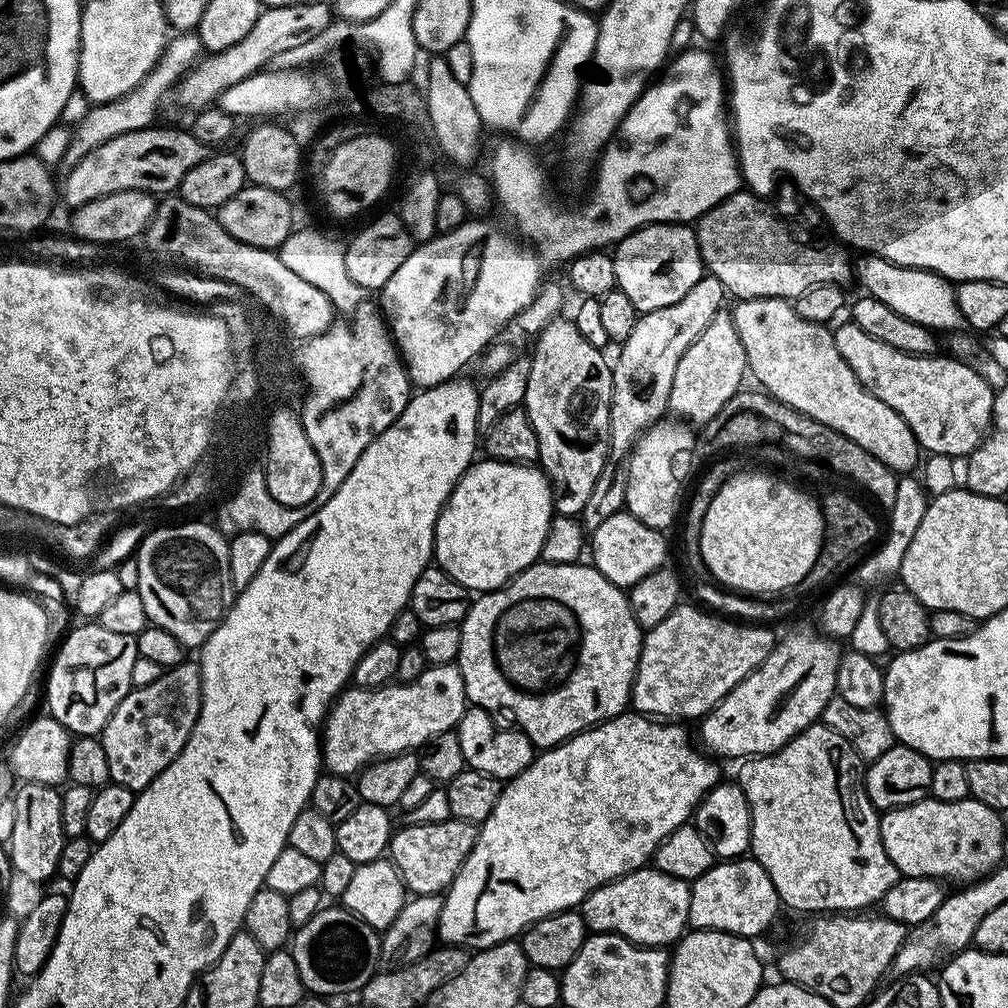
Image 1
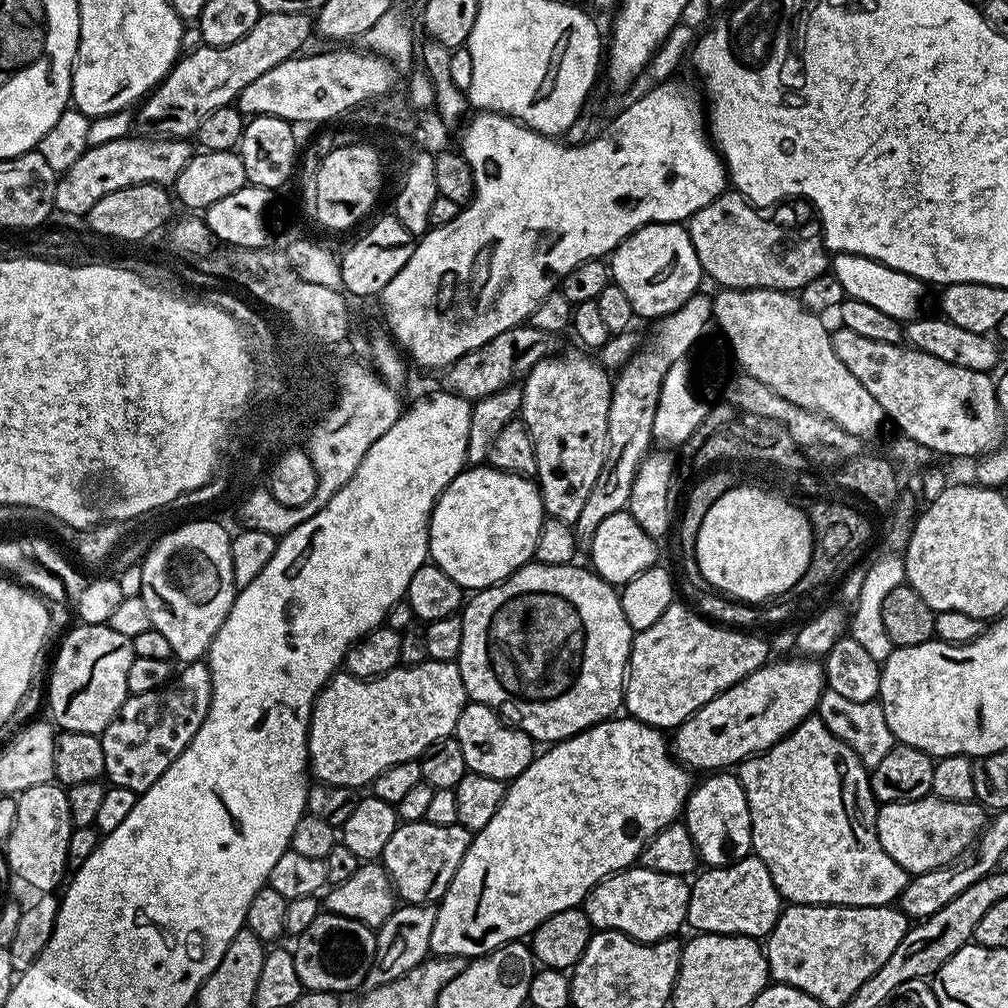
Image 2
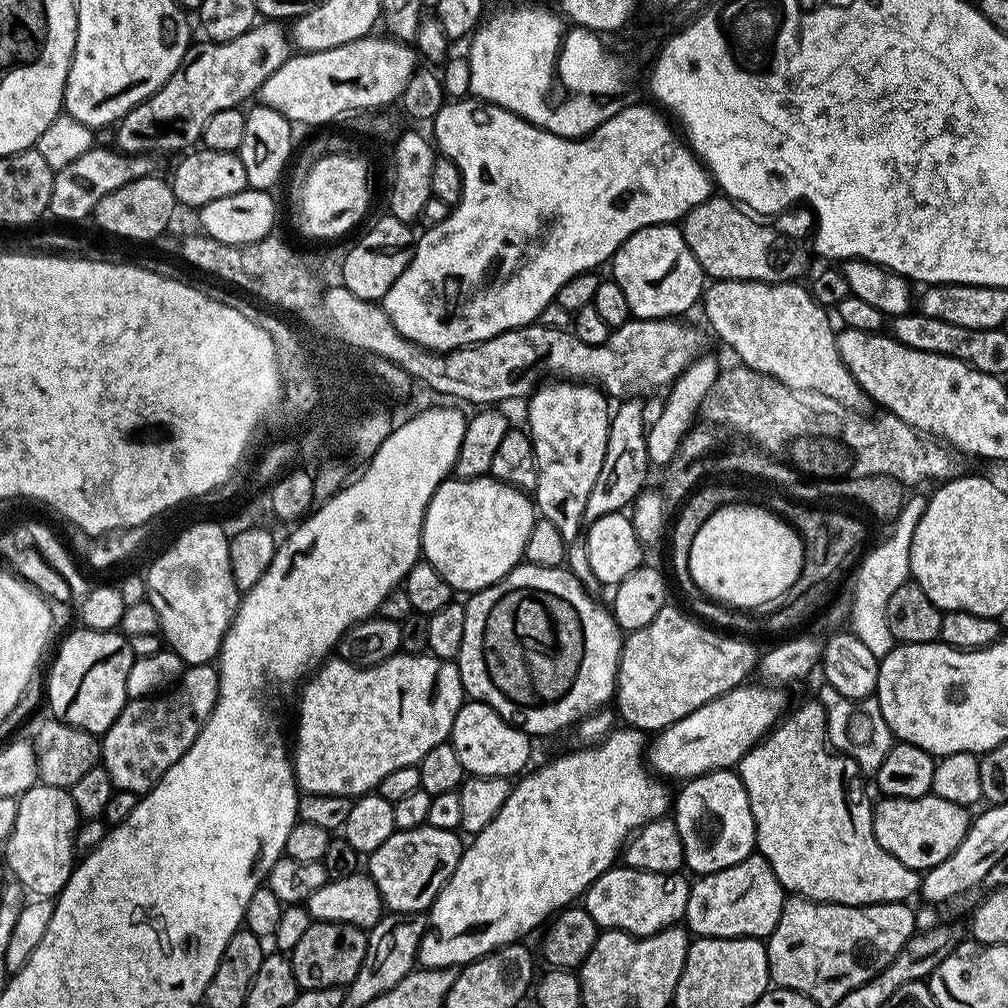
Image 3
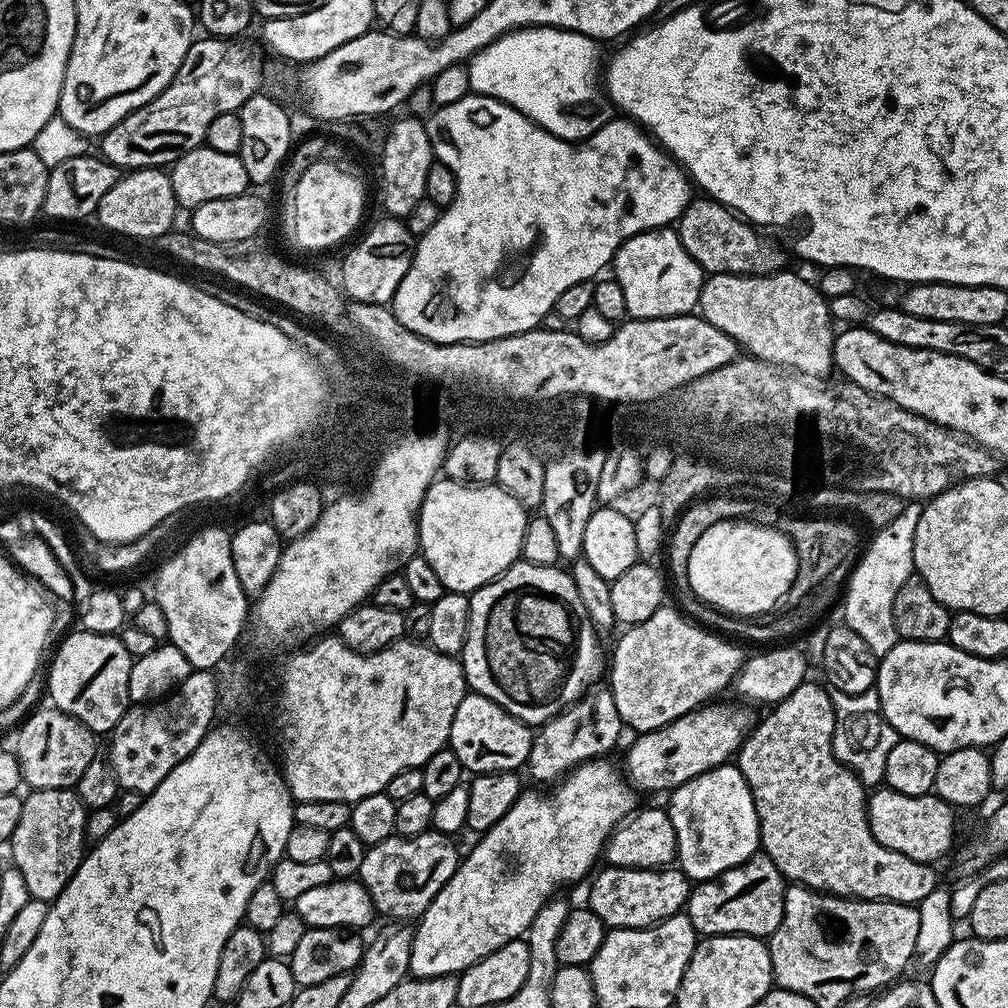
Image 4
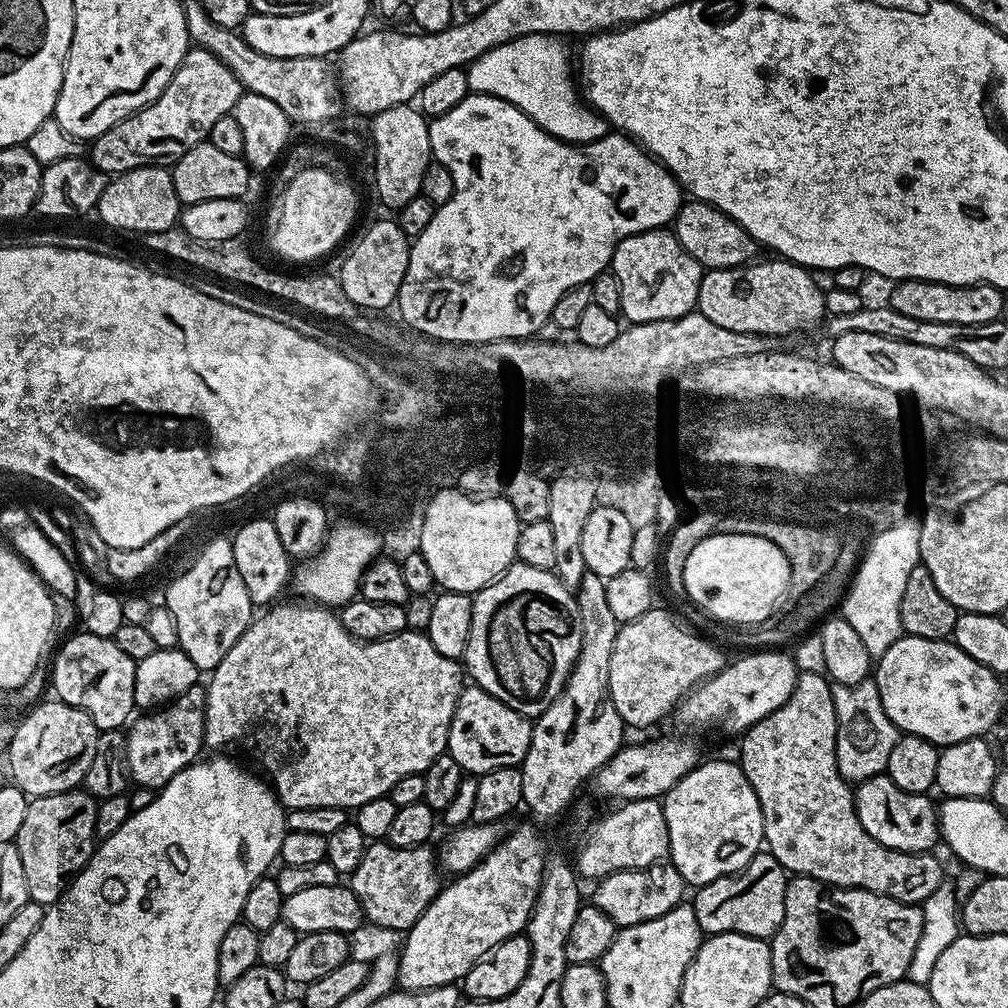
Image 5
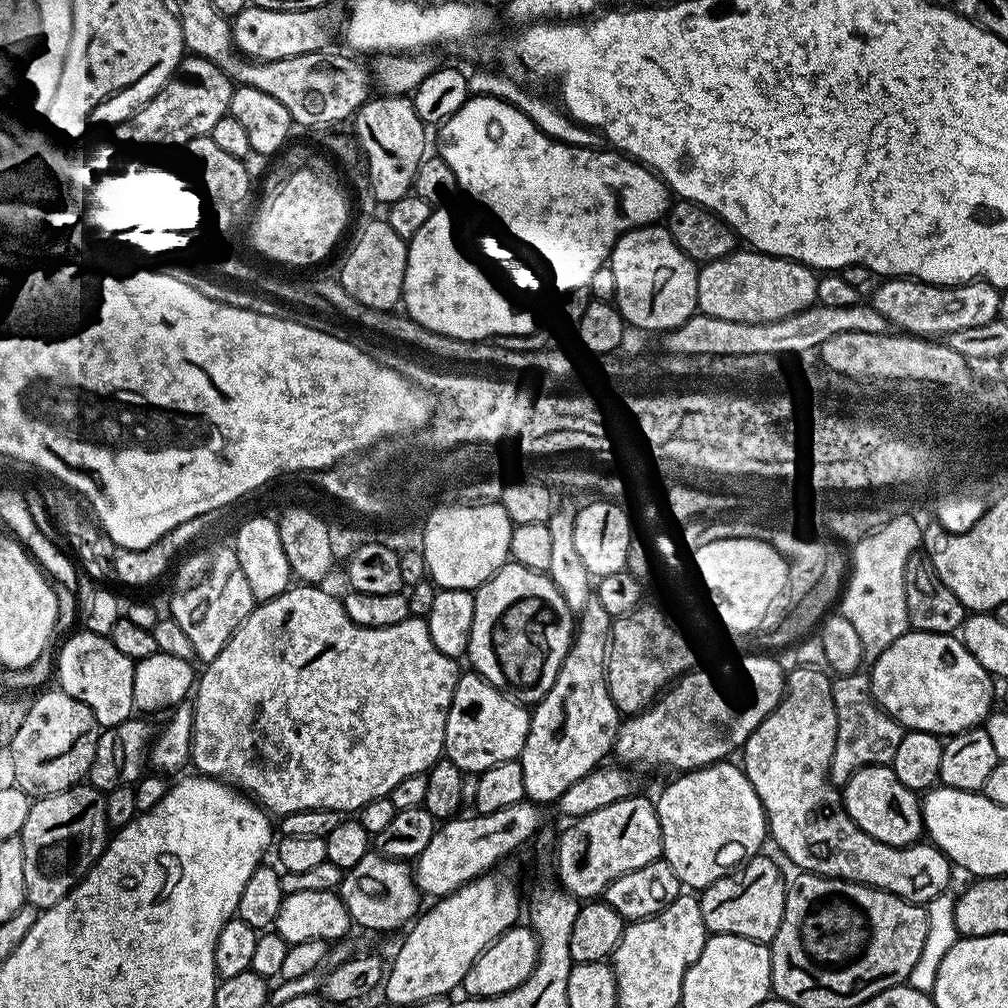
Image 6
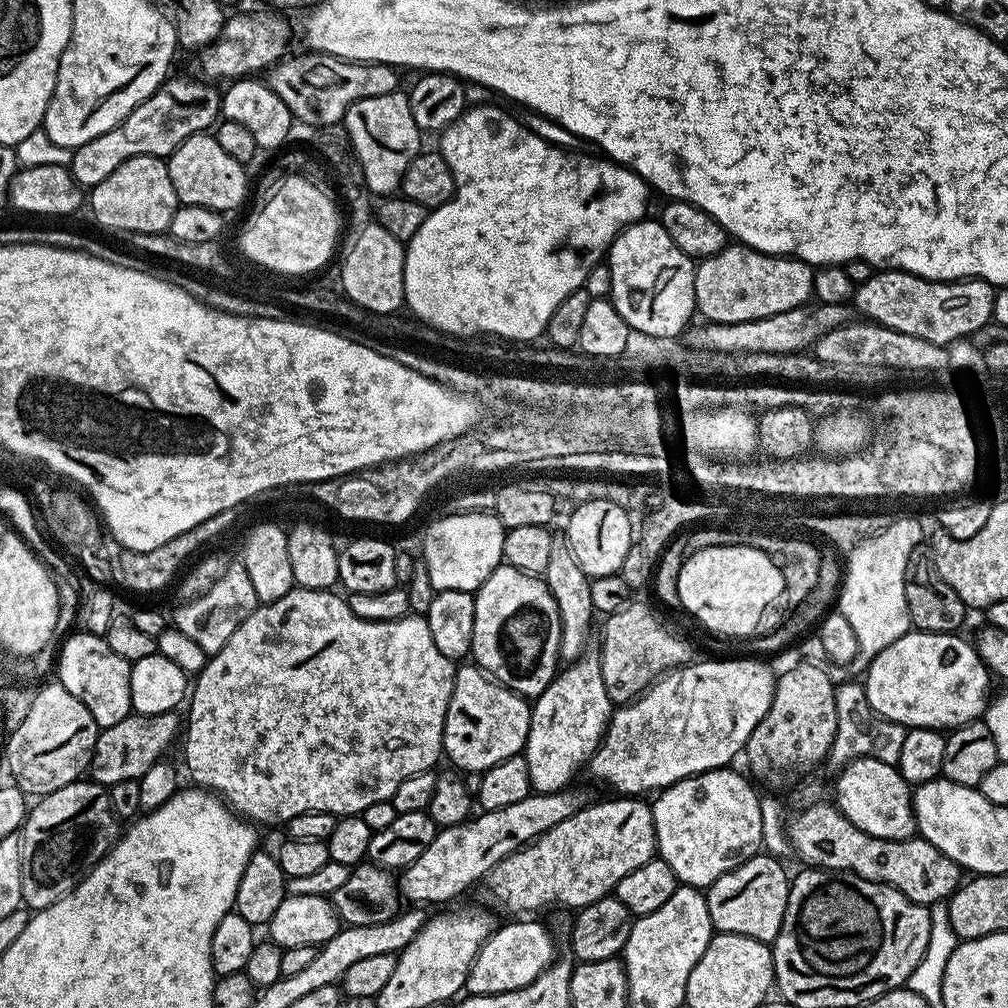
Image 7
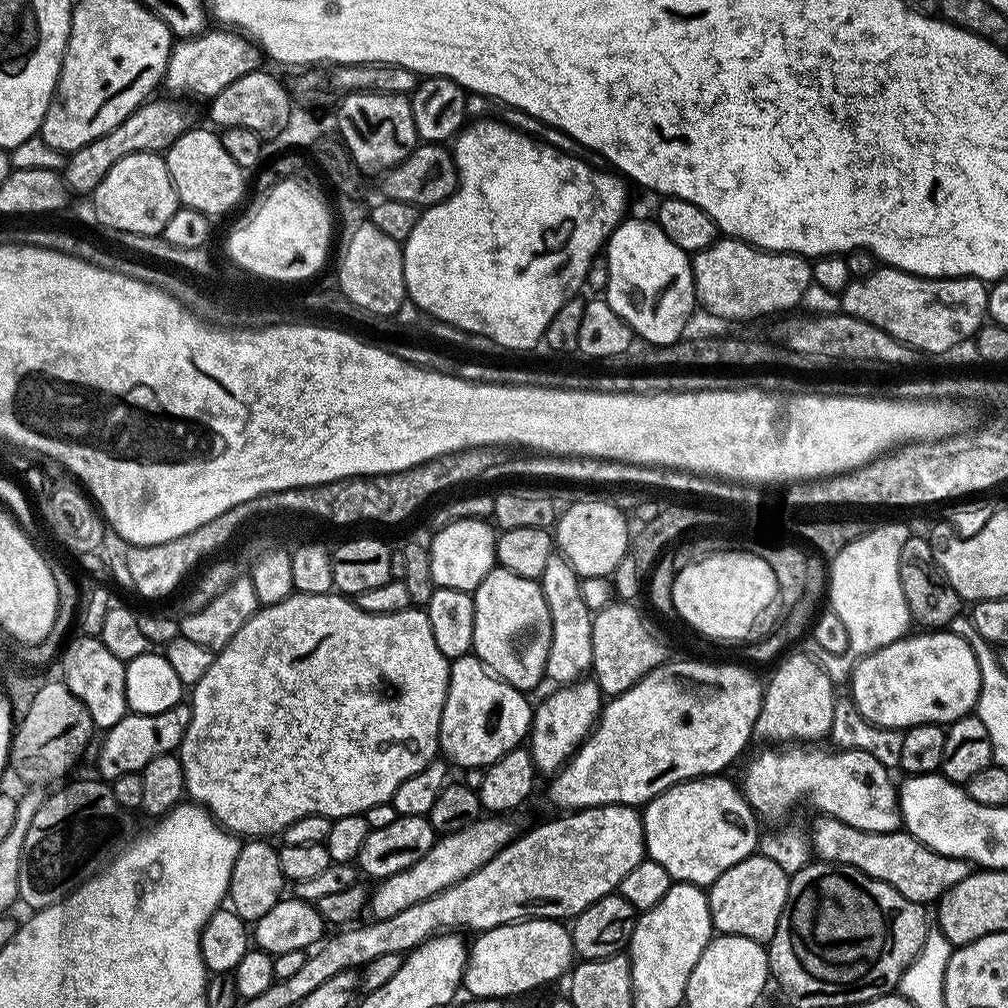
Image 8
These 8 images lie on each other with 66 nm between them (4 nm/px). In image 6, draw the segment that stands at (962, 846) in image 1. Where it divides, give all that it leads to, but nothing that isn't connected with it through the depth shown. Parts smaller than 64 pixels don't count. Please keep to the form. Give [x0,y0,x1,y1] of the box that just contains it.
[842,764,925,848]

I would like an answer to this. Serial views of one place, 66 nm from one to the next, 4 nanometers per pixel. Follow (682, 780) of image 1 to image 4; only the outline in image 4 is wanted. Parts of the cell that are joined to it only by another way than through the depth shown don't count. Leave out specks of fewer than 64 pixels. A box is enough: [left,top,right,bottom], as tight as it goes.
[408,758,638,979]

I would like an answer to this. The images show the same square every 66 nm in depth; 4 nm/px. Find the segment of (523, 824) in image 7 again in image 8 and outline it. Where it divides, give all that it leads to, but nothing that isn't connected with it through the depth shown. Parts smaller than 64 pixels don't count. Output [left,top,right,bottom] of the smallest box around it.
[368,814,518,920]

